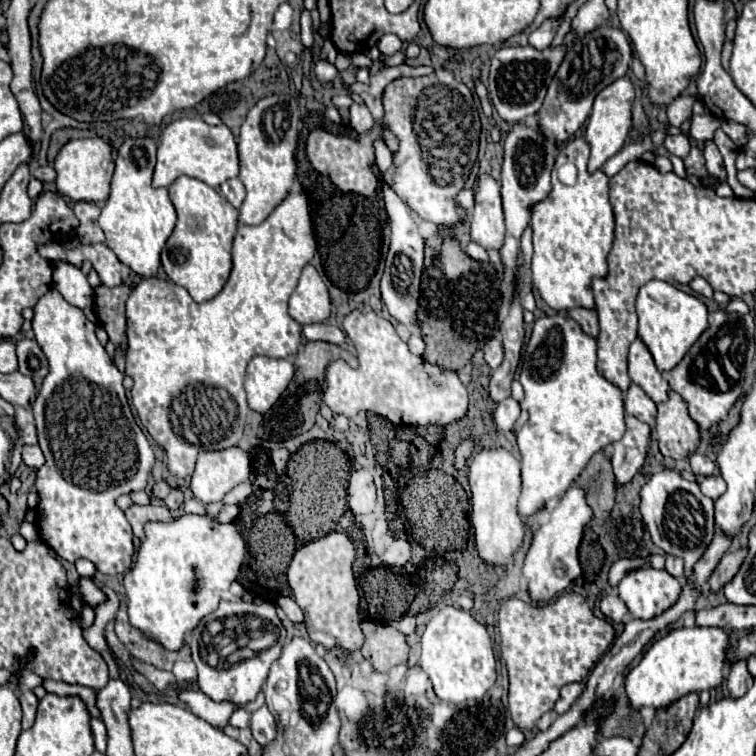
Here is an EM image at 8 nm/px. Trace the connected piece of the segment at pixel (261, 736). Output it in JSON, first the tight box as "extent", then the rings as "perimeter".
{"extent":[250,706,276,744],"perimeter":[[[262,706],[250,714],[250,730],[252,730],[252,736],[256,738],[258,744],[268,744],[274,740],[276,720],[266,706]]]}

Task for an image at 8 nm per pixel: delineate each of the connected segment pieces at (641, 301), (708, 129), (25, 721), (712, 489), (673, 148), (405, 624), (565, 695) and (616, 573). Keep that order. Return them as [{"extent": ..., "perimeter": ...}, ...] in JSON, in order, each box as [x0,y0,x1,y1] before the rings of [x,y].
[{"extent":[636,280,708,372],"perimeter":[[[650,280],[640,288],[636,298],[636,312],[640,320],[638,336],[648,346],[660,372],[674,368],[708,328],[708,310],[704,302],[662,280]]]},{"extent":[690,114,720,142],"perimeter":[[[712,114],[704,116],[692,116],[692,126],[690,126],[690,136],[698,142],[710,140],[714,136],[714,130],[720,128],[720,120]]]},{"extent":[20,690,38,730],"perimeter":[[[22,690],[20,694],[20,704],[22,704],[22,712],[24,712],[24,718],[22,718],[22,726],[24,730],[30,728],[34,724],[34,718],[36,718],[36,708],[38,708],[38,698],[32,690]]]},{"extent":[700,476,726,500],"perimeter":[[[706,476],[706,478],[702,478],[700,480],[700,488],[702,488],[702,492],[708,496],[708,498],[712,498],[712,500],[716,500],[716,498],[720,498],[724,492],[726,492],[726,482],[722,480],[722,476]]]},{"extent":[664,134,690,158],"perimeter":[[[678,134],[678,136],[666,136],[666,142],[664,142],[666,150],[674,156],[680,156],[680,158],[686,158],[688,152],[690,152],[690,142],[684,134]]]},{"extent":[392,616,416,636],"perimeter":[[[404,616],[402,620],[394,622],[392,626],[394,626],[394,628],[398,628],[404,636],[410,636],[410,634],[416,630],[416,620],[414,620],[414,616]]]},{"extent":[554,682,584,714],"perimeter":[[[578,682],[564,686],[564,688],[560,690],[560,698],[556,700],[554,712],[556,712],[556,714],[564,714],[564,712],[576,702],[576,698],[582,694],[582,690],[584,690],[584,686],[578,684]]]},{"extent":[608,558,642,586],"perimeter":[[[622,558],[622,560],[614,562],[612,568],[610,568],[610,576],[608,576],[610,586],[616,586],[628,572],[632,572],[632,570],[636,570],[640,566],[642,566],[640,560],[628,560],[628,558]]]}]

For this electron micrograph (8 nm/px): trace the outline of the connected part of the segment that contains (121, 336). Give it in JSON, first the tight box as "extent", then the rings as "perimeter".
{"extent":[94,286,132,350],"perimeter":[[[98,286],[94,288],[94,302],[100,310],[98,322],[100,326],[104,326],[104,330],[108,332],[110,340],[114,344],[122,344],[122,348],[126,350],[126,316],[124,316],[124,304],[130,296],[132,288],[130,286],[116,286],[116,288],[108,288],[108,286]]]}

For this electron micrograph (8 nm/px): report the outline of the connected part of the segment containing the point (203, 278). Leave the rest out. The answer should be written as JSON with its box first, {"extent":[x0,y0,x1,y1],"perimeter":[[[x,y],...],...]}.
{"extent":[162,176,238,302],"perimeter":[[[180,176],[168,186],[178,222],[162,250],[162,266],[168,278],[186,288],[196,302],[214,298],[226,284],[232,270],[232,240],[238,226],[238,210],[212,186],[202,180]]]}

